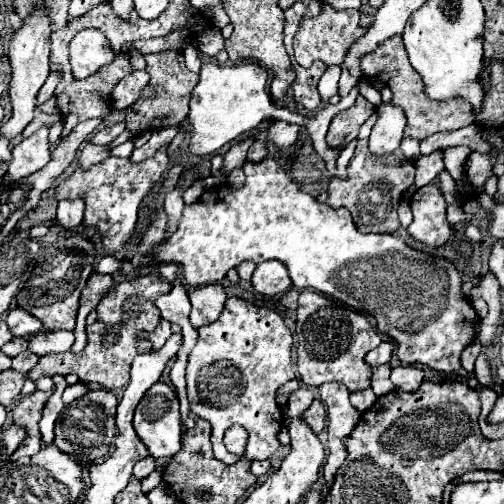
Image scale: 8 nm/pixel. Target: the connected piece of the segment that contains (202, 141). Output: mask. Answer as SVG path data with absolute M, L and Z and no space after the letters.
M206 62L202 64L200 70L200 82L196 84L190 100L190 114L188 122L192 124L192 134L190 134L190 152L196 156L206 156L218 152L222 146L230 144L244 132L254 130L260 122L266 118L274 118L288 123L305 126L312 138L314 149L317 154L326 162L327 170L336 174L336 160L340 151L330 148L326 143L326 133L332 118L340 111L350 108L356 98L360 95L359 86L352 88L347 97L344 97L337 104L327 104L318 110L311 117L303 116L299 113L291 112L285 107L277 107L272 102L268 92L266 92L266 80L268 74L262 66L258 64L236 64L236 66L220 66Z

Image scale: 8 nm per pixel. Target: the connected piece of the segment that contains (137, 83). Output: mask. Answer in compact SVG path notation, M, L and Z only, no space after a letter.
M136 70L136 72L124 76L124 80L120 80L118 86L114 86L114 90L112 90L112 106L118 110L128 108L130 104L134 104L138 100L138 96L146 84L148 84L146 70Z

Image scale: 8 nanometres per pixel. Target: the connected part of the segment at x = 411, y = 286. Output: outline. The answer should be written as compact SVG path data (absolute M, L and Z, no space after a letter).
M266 158L258 164L246 162L246 186L232 190L222 184L202 194L200 202L184 206L178 230L164 240L166 234L166 212L158 206L158 216L142 236L142 242L131 259L134 268L152 264L180 264L184 278L192 286L208 286L222 282L230 268L236 268L244 260L262 264L266 260L280 260L288 270L296 288L314 288L328 294L360 314L372 314L378 324L378 332L392 336L398 342L398 358L402 364L420 364L436 372L458 372L462 368L462 352L476 340L478 314L462 292L462 276L454 262L442 256L432 256L404 244L394 234L362 234L352 214L346 208L332 208L326 202L318 202L310 194L302 192L298 184L286 176L284 168L274 160Z

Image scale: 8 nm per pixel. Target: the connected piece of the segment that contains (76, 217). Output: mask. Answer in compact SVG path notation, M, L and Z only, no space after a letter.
M60 200L58 202L58 224L72 230L82 224L84 218L84 202L78 200Z

